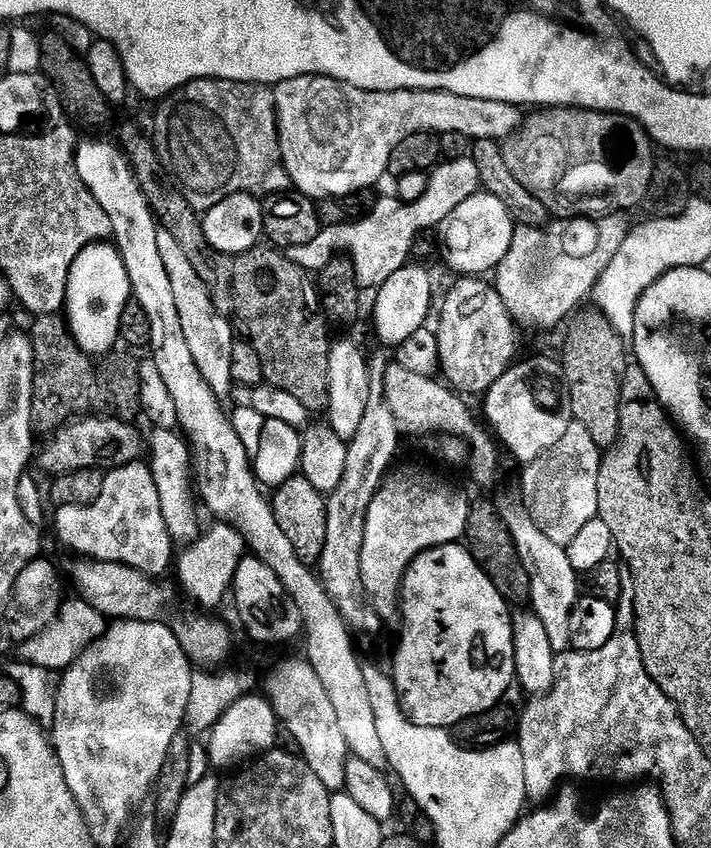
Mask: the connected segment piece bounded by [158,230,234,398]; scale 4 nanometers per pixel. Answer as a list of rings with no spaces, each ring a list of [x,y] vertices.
[[[161,230],[158,234],[158,251],[162,254],[162,262],[166,266],[166,274],[170,278],[170,287],[174,289],[174,303],[178,306],[178,318],[182,318],[182,331],[186,333],[186,343],[190,345],[190,354],[194,354],[194,362],[198,364],[198,370],[202,378],[212,388],[212,393],[218,398],[224,398],[224,395],[231,393],[234,388],[234,381],[230,374],[230,350],[234,343],[232,328],[229,317],[226,317],[218,311],[212,301],[212,296],[208,293],[208,287],[204,280],[198,276],[198,270],[190,266],[190,258],[186,258],[182,246],[174,242],[174,234]]]

